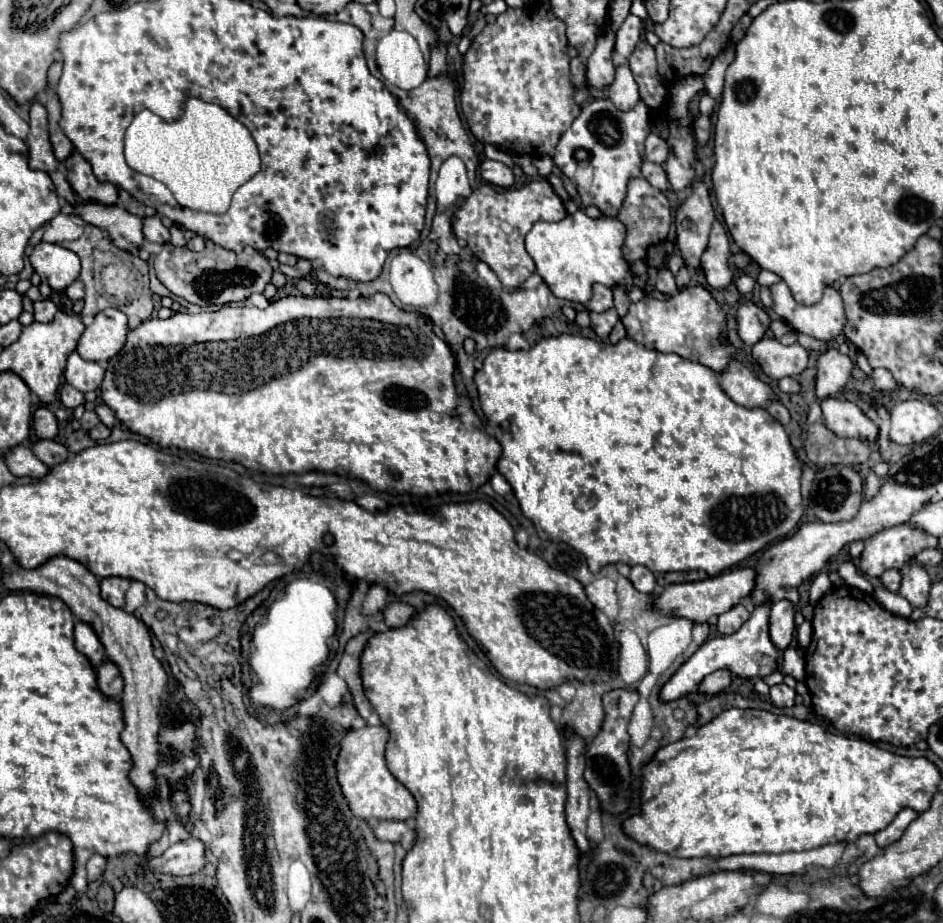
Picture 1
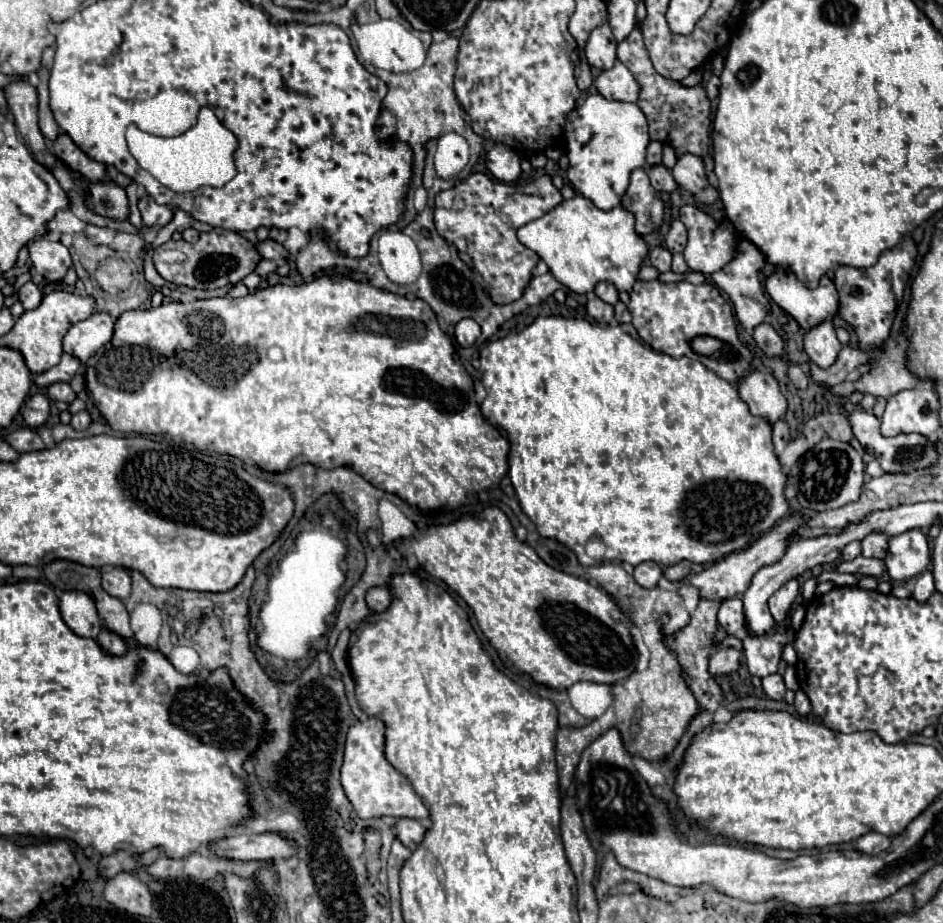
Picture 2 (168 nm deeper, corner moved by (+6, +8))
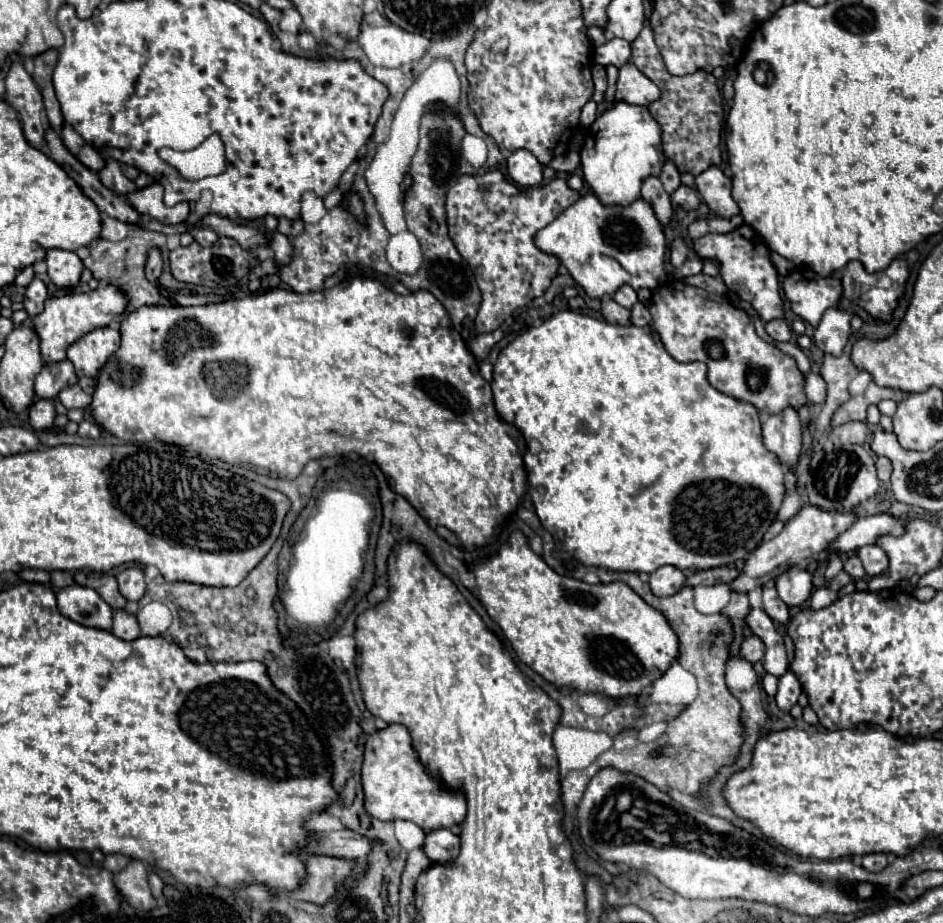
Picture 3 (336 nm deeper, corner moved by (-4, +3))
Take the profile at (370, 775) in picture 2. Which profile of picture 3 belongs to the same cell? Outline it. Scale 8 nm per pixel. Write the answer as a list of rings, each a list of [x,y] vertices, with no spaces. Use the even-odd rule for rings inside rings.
[[[388,725],[386,729],[376,731],[368,737],[364,745],[362,787],[366,813],[380,821],[406,819],[416,823],[424,831],[432,831],[442,827],[456,827],[466,815],[464,795],[456,791],[450,793],[446,787],[442,787],[438,781],[424,773],[412,747],[410,733],[404,725]]]

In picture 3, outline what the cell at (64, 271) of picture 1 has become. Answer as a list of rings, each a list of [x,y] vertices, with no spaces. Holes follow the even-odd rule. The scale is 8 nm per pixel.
[[[48,249],[46,263],[48,263],[48,277],[52,279],[54,285],[58,285],[58,287],[78,285],[84,265],[74,251]]]

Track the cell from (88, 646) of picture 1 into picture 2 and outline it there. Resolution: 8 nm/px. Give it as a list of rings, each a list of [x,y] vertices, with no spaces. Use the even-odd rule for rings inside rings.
[[[62,592],[60,594],[60,614],[68,628],[84,638],[96,638],[102,630],[94,600],[86,592]]]

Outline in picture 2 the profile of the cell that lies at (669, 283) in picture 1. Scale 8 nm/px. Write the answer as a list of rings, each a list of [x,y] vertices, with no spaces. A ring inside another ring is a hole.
[[[658,246],[658,248],[654,248],[654,250],[650,252],[648,258],[650,258],[652,266],[658,268],[660,272],[668,272],[668,270],[670,270],[670,264],[672,264],[672,254],[670,254],[670,250]]]

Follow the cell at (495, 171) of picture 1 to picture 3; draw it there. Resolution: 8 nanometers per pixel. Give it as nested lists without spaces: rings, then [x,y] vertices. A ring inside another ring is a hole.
[[[514,151],[506,159],[508,177],[520,187],[532,187],[542,181],[542,165],[528,151]]]

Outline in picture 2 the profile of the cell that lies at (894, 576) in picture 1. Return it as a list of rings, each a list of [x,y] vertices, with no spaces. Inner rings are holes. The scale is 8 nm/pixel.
[[[858,556],[850,562],[840,562],[836,566],[836,572],[848,572],[848,574],[856,574],[856,576],[872,576],[872,578],[880,578],[884,574],[886,566],[882,560],[876,558],[864,558]]]

